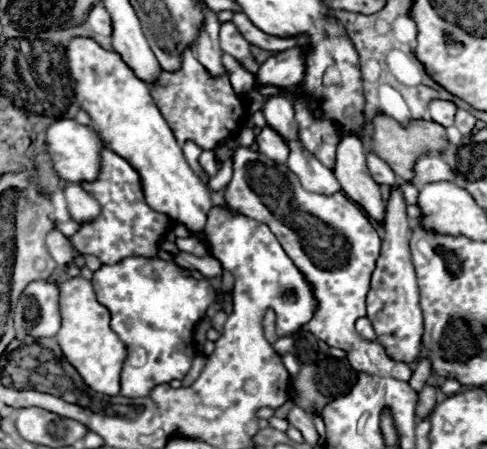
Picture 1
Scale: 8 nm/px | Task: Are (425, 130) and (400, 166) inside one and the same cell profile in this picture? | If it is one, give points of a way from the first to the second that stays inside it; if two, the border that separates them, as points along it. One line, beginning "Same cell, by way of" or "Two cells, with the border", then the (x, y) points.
Same cell, by way of (416, 149)

